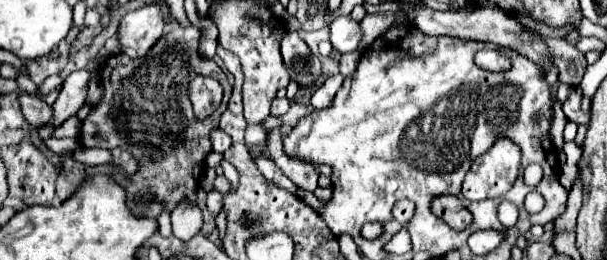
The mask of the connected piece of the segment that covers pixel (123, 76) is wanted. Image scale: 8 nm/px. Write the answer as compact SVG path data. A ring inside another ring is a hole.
M177 25L165 33L147 55L131 59L125 53L117 53L111 55L99 71L103 99L85 119L81 143L85 147L127 149L141 163L141 171L131 179L115 175L117 183L127 187L127 205L139 217L159 217L161 203L157 201L165 201L171 211L181 199L195 197L203 161L211 149L209 131L219 127L219 115L227 107L231 85L227 83L223 69L199 53L199 37L201 33L197 27ZM199 73L209 73L225 89L217 111L203 121L193 115L187 95L189 83Z

